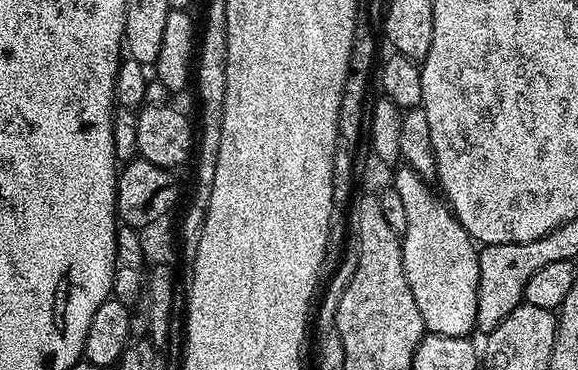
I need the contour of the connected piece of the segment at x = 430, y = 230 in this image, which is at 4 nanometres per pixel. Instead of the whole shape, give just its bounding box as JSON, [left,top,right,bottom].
[391,167,478,338]

